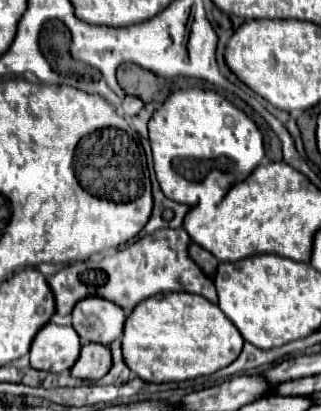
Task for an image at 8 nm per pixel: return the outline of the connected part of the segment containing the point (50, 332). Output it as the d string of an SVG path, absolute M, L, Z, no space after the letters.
M45 324L31 344L31 366L45 372L65 372L79 358L79 336L73 326Z

